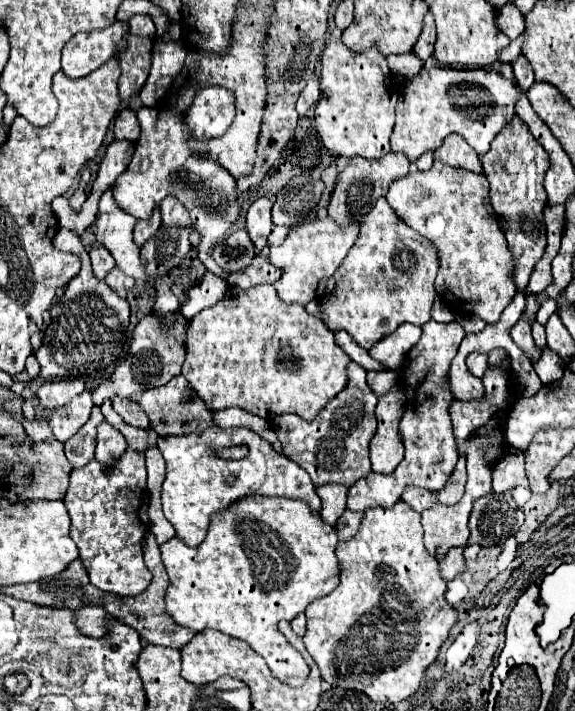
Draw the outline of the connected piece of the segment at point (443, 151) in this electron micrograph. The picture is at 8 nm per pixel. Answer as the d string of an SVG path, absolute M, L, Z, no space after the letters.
M450 134L446 142L434 152L434 160L442 160L454 168L466 168L470 172L482 172L478 154L458 134Z

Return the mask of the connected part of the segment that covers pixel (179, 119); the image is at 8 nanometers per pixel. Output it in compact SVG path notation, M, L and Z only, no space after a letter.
M220 86L202 88L190 110L182 116L170 114L170 108L156 106L156 108L140 108L138 122L142 128L140 140L136 142L136 154L126 168L124 174L112 186L114 202L118 208L134 218L150 218L154 208L170 194L174 194L190 212L194 228L200 232L202 242L198 246L198 258L204 262L208 250L226 236L230 226L236 222L240 204L236 194L236 178L232 178L226 170L222 170L210 158L194 158L188 150L188 136L196 140L210 140L222 136L236 116L234 108L234 94Z

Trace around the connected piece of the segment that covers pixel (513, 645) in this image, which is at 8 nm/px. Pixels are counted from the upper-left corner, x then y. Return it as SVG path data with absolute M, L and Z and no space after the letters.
M532 584L516 602L514 610L510 612L508 626L506 626L506 646L500 654L500 664L496 666L494 680L506 678L510 672L510 658L516 666L538 664L538 654L544 650L540 646L540 638L534 632L534 622L540 620L540 588Z

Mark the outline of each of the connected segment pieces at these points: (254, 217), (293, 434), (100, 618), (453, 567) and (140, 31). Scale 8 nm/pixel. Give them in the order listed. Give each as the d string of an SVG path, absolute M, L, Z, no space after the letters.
M264 196L264 198L258 198L248 214L246 214L246 230L250 234L250 240L254 242L256 250L262 250L266 246L266 240L274 228L272 224L272 218L270 218L270 210L272 210L272 198L270 196Z
M350 362L348 378L350 382L342 394L332 398L314 420L304 420L296 414L282 414L272 420L272 428L282 442L284 454L310 474L314 486L330 482L350 486L372 472L368 446L376 434L374 408L378 400L366 382L366 370L356 362Z
M82 606L82 608L74 610L74 618L76 618L78 630L82 630L82 634L86 634L86 636L102 638L110 632L108 620L112 616L100 606Z
M454 548L446 554L446 558L440 562L440 570L442 570L442 576L446 580L452 580L454 576L462 574L466 570L466 564L464 564L464 550L462 548Z
M138 14L138 16L130 18L128 24L130 24L130 32L136 34L136 36L144 36L144 38L154 38L156 36L156 26L150 20L150 16Z

